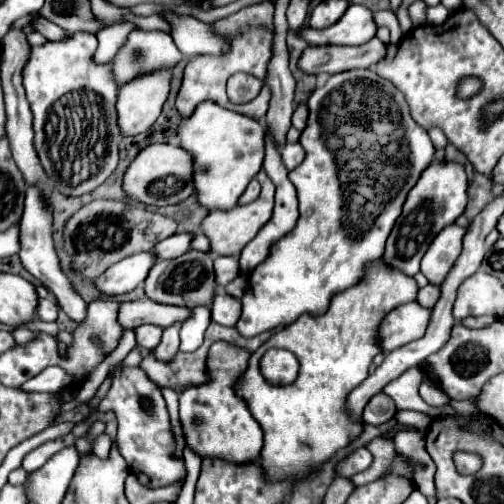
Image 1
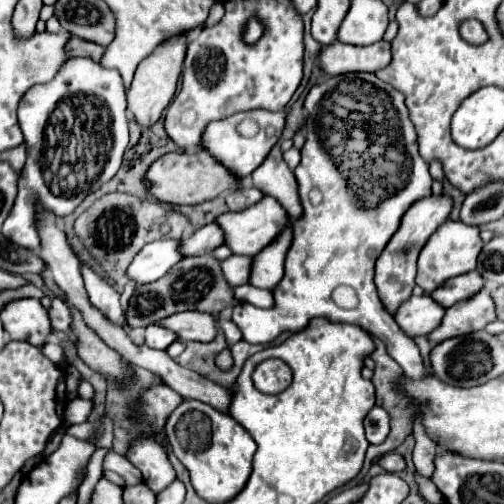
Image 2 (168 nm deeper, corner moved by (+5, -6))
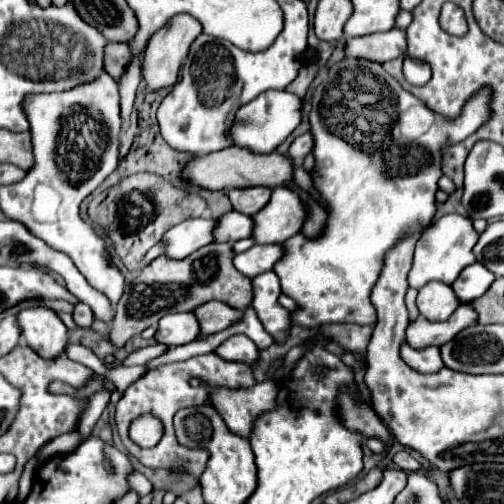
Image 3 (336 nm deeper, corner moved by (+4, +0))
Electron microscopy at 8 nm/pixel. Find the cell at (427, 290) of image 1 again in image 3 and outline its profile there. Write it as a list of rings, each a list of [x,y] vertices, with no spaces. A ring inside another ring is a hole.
[[[473,263],[453,281],[451,289],[459,297],[459,301],[475,301],[479,299],[495,281],[495,275],[485,269],[481,263]]]

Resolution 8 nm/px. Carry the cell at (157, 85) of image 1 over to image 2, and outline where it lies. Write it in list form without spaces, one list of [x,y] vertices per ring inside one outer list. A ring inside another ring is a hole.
[[[174,35],[170,39],[166,39],[164,43],[160,43],[152,55],[148,55],[136,69],[134,81],[128,95],[128,111],[136,117],[138,125],[142,127],[150,127],[154,125],[162,111],[166,109],[166,105],[172,101],[174,93],[176,93],[176,83],[182,71],[182,63],[184,63],[184,55],[186,55],[186,37],[184,35]]]

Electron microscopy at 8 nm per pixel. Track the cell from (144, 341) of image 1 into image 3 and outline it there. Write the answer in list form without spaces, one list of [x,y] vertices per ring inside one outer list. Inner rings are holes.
[[[175,313],[163,317],[157,325],[155,341],[165,345],[185,345],[191,343],[199,335],[199,323],[193,313]]]

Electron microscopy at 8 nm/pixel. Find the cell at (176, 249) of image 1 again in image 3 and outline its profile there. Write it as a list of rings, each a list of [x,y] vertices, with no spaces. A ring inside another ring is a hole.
[[[229,211],[217,219],[213,229],[213,241],[233,243],[245,237],[251,237],[251,229],[253,229],[253,221],[249,215],[243,215],[239,211]]]

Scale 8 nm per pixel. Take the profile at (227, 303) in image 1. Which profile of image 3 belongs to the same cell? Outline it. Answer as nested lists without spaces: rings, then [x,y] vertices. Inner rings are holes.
[[[233,335],[227,341],[223,341],[215,351],[223,359],[241,361],[241,363],[247,363],[247,365],[257,359],[257,347],[249,341],[247,335]]]

